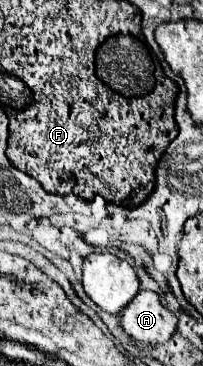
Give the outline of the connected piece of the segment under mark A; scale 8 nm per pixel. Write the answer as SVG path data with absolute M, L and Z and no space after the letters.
M139 291L137 297L121 311L121 327L135 341L159 345L175 333L177 317L159 303L157 293Z

